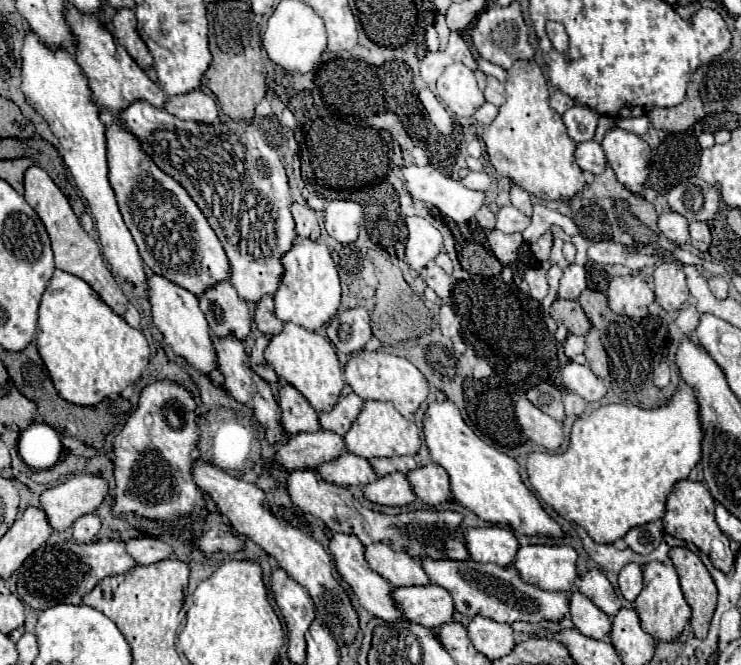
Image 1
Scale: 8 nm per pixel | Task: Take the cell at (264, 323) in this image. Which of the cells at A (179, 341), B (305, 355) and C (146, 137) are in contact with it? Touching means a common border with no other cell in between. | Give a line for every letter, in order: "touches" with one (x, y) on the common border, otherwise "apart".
A: apart
B: touches (280, 332)
C: touches (263, 297)

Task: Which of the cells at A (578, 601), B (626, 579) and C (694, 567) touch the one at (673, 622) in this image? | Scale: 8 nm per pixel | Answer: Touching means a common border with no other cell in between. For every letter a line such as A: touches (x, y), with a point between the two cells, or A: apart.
A: apart
B: touches (642, 584)
C: touches (682, 592)

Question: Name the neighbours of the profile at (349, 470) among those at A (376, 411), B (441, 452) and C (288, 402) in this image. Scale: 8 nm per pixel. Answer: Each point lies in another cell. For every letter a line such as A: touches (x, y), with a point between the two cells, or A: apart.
A: touches (357, 455)
B: apart
C: apart

